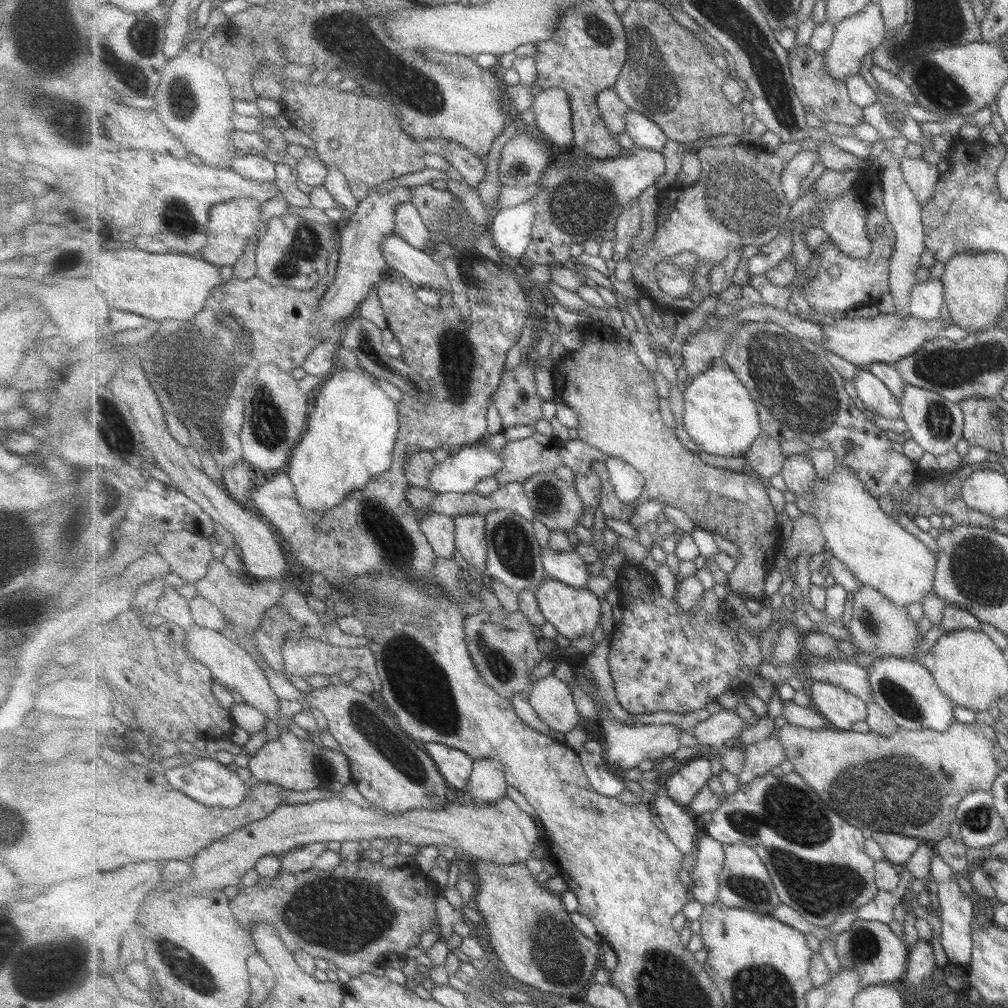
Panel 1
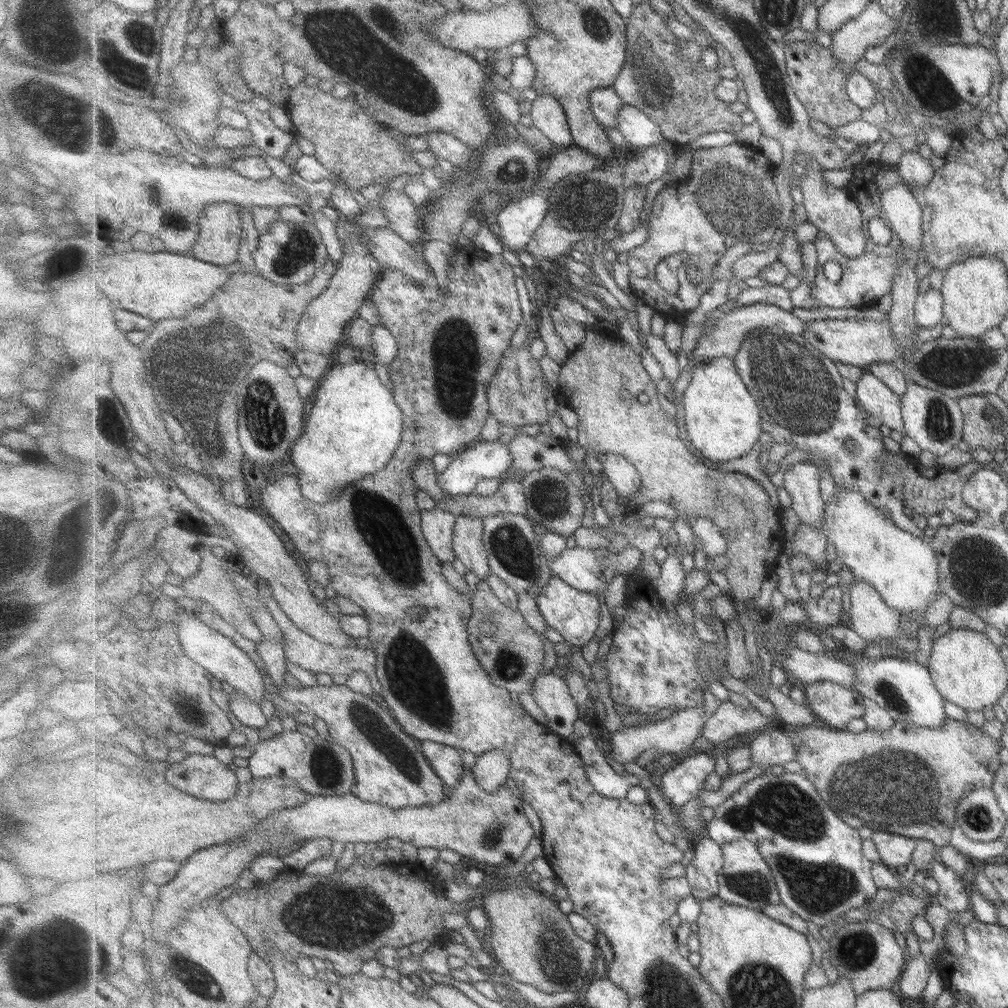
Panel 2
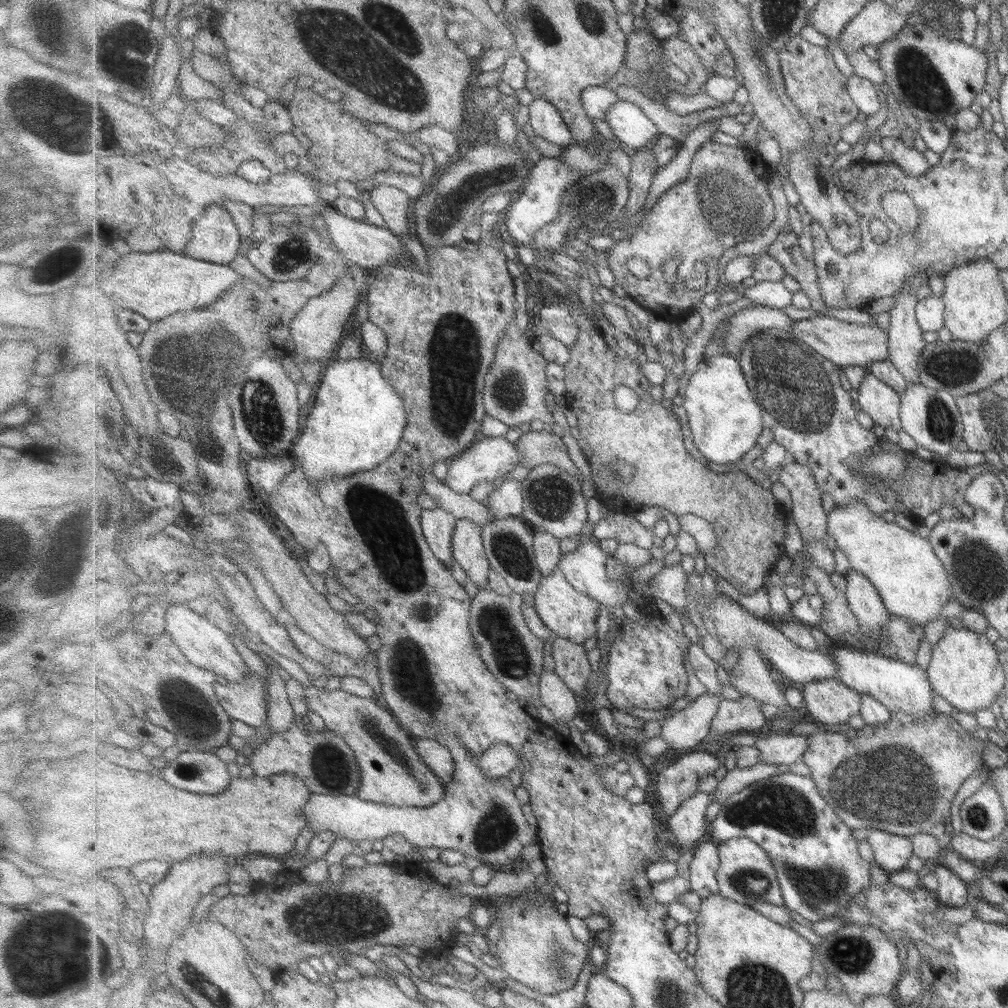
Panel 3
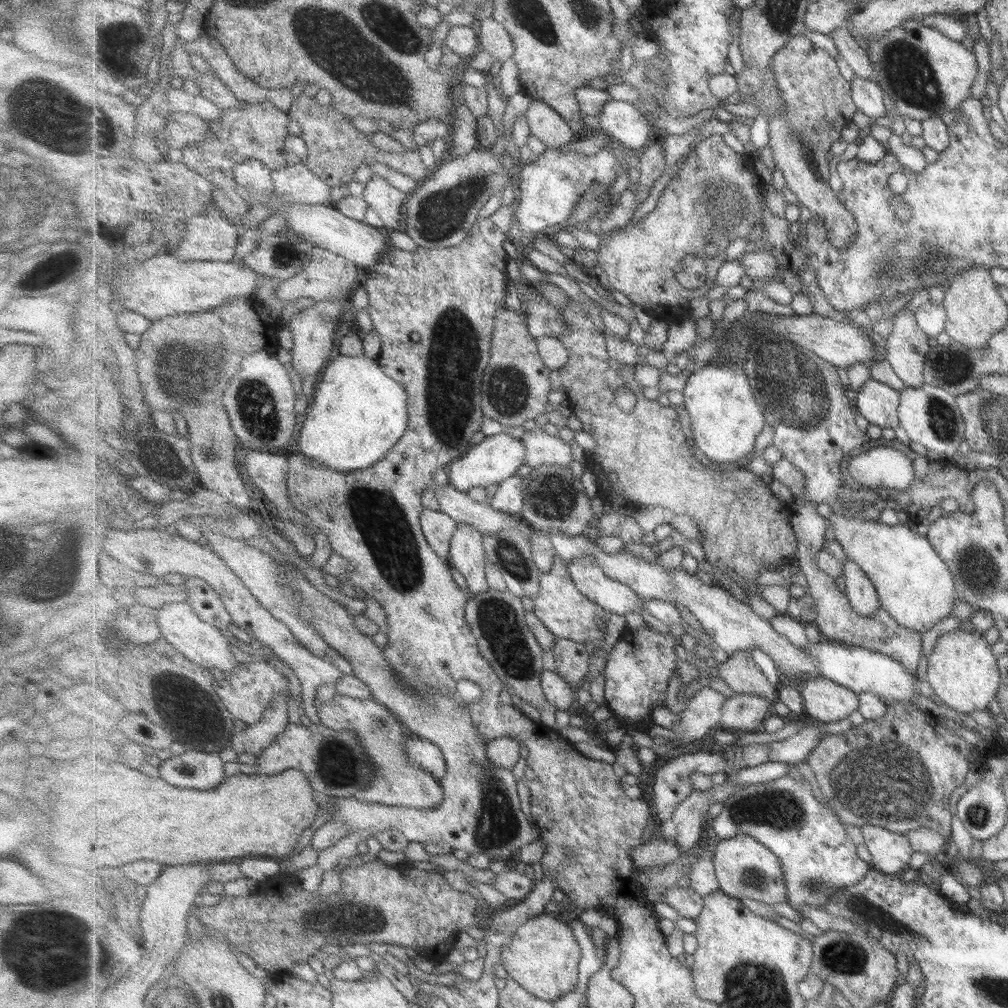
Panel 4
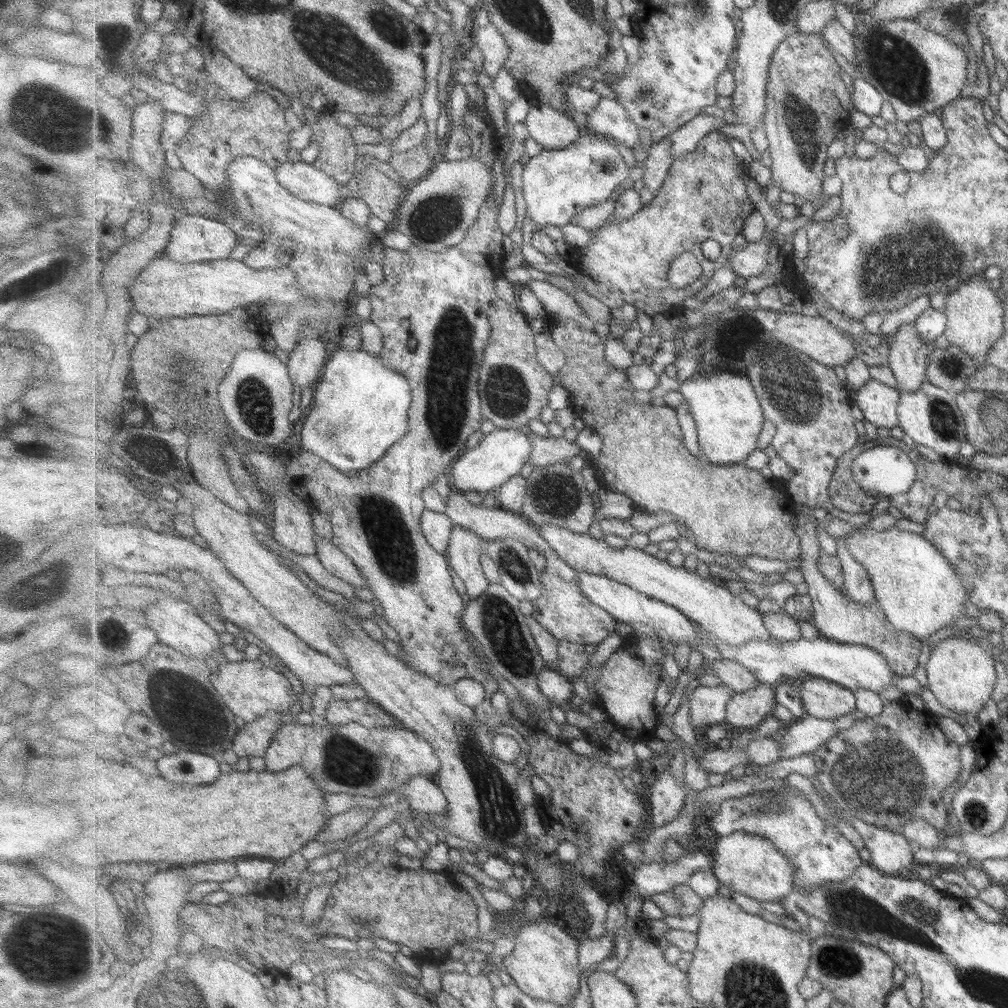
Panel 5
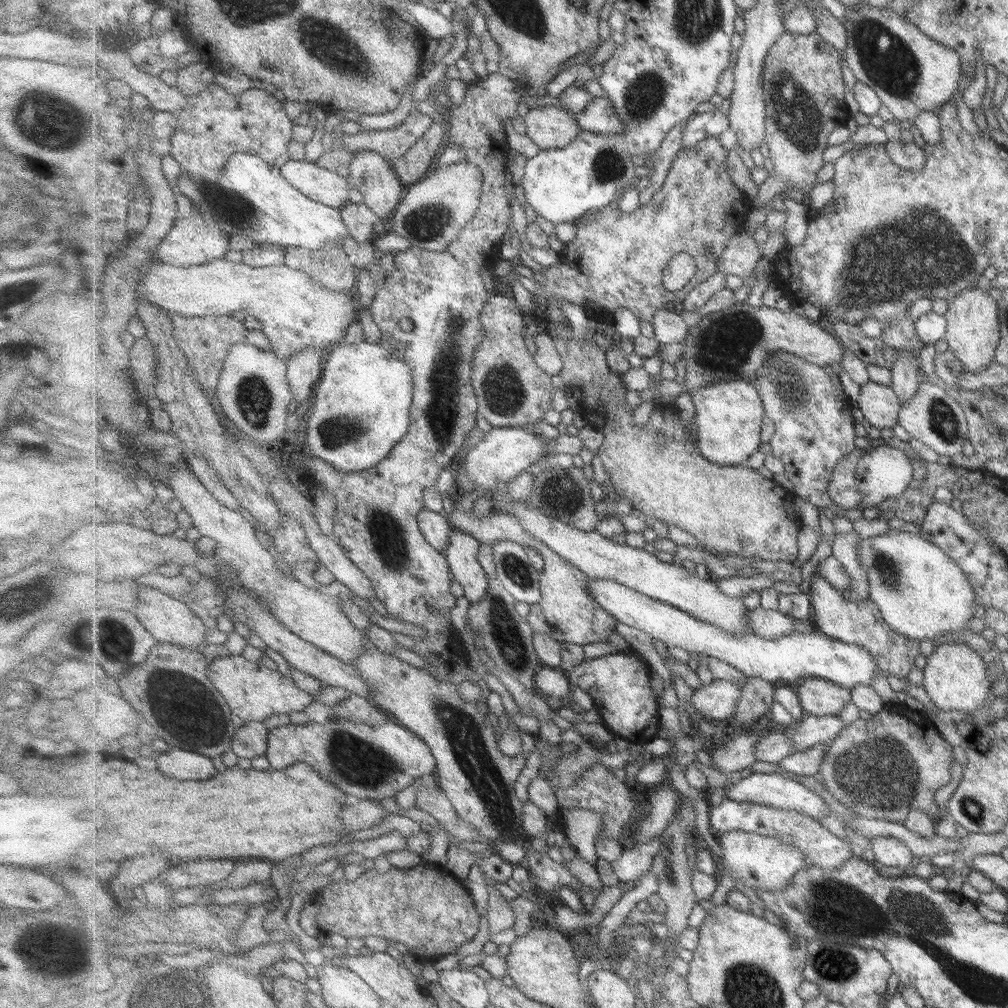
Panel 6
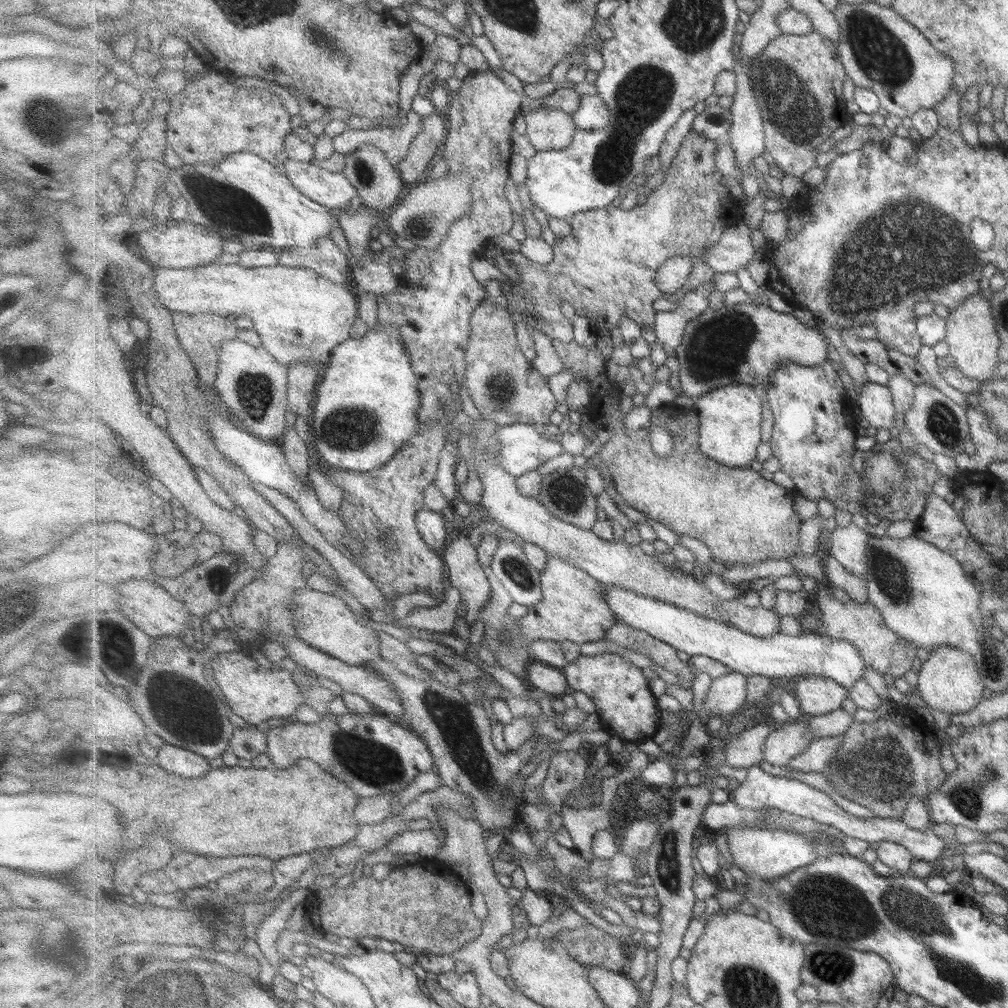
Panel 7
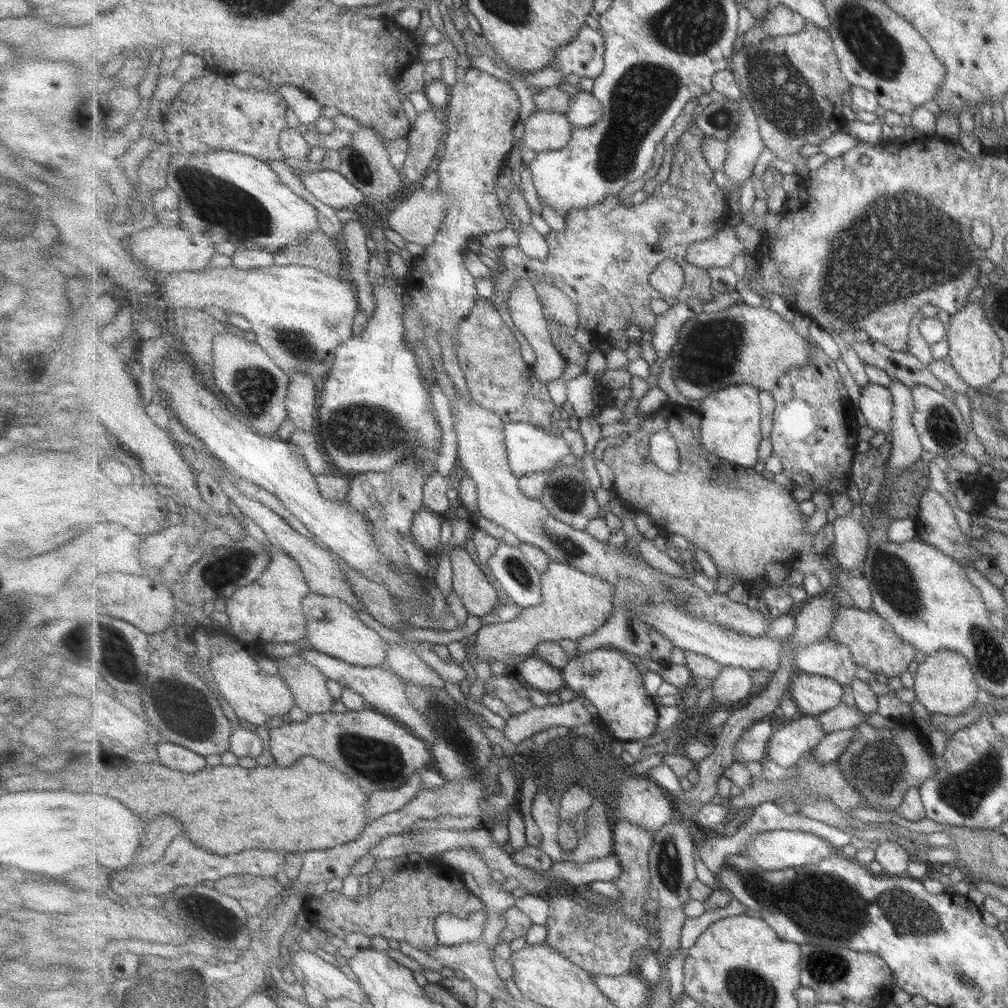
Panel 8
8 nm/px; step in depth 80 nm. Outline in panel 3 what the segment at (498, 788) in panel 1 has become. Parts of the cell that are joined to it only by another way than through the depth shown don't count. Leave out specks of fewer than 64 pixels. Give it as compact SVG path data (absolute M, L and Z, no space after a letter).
M504 742L491 746L479 759L483 772L486 772L488 778L491 779L507 777L508 774L515 770L515 767L518 767L519 762L516 748Z

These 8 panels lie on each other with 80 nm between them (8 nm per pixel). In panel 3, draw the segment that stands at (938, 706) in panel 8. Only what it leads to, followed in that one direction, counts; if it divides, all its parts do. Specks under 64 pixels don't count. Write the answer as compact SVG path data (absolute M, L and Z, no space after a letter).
M964 627L960 630L949 628L943 632L939 641L932 646L932 659L926 672L934 693L963 713L973 714L977 711L990 709L995 696L998 696L1005 686L1005 672L1002 671L1001 664L997 662L997 652L993 650L987 636Z

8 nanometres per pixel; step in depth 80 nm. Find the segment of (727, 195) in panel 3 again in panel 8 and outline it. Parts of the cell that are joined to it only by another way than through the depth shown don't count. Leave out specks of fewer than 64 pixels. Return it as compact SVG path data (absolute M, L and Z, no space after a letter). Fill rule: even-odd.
M693 122L674 150L672 162L675 168L671 178L641 204L629 206L624 203L623 196L617 196L607 197L601 205L589 209L571 211L564 218L563 232L550 230L546 237L550 246L549 258L529 258L518 245L503 247L500 262L505 270L497 272L493 279L494 294L490 300L514 330L522 355L531 366L536 361L536 353L514 323L508 305L513 287L523 279L557 287L577 306L579 324L583 324L586 330L606 335L613 330L625 330L628 324L635 324L641 330L653 330L658 316L651 310L651 302L663 296L651 286L650 277L667 259L675 260L685 269L680 302L691 298L705 299L706 302L715 299L708 269L689 264L685 259L691 245L715 237L727 225L725 192L717 186L715 170L708 164L701 148L707 138ZM660 226L665 227L664 235L659 234Z

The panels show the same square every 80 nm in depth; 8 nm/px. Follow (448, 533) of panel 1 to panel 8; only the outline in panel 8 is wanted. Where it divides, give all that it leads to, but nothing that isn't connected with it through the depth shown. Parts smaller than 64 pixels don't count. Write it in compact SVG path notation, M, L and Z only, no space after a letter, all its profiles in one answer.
M421 509L414 516L413 540L426 551L437 551L441 544L441 524L443 520L434 511Z

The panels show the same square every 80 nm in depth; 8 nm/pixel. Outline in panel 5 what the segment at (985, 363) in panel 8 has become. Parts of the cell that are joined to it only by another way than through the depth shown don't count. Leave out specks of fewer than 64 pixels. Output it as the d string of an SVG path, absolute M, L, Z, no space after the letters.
M982 273L978 277L971 278L969 282L962 284L957 290L953 290L946 297L944 313L948 316L948 325L944 335L949 344L962 348L969 356L969 360L976 362L978 368L986 360L995 341L1002 334L1003 302L995 296L989 282Z

